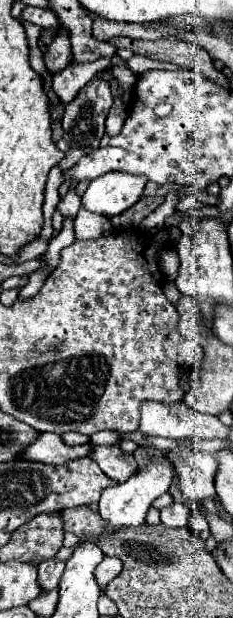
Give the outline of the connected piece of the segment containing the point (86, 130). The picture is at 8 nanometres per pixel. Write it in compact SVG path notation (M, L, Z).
M95 77L65 107L63 139L83 151L97 149L105 135L105 119L113 105L109 83Z

